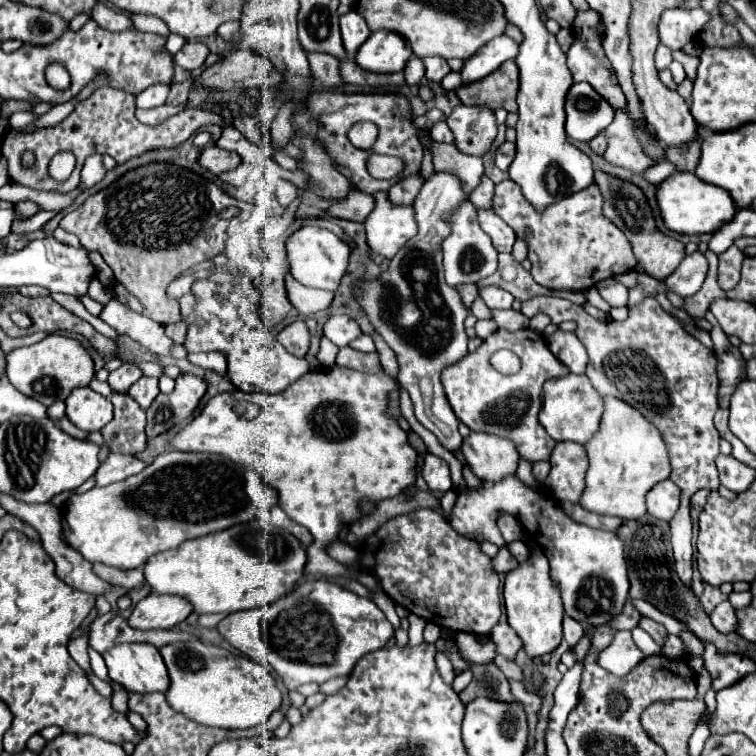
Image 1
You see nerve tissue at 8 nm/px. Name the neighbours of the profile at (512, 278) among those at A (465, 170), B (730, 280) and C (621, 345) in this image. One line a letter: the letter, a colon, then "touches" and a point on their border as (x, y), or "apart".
A: apart
B: apart
C: touches (553, 296)

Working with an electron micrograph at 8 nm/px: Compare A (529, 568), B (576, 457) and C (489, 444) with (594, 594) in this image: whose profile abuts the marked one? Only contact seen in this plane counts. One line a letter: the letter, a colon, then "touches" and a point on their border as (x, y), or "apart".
A: touches (550, 574)
B: touches (549, 493)
C: touches (499, 479)

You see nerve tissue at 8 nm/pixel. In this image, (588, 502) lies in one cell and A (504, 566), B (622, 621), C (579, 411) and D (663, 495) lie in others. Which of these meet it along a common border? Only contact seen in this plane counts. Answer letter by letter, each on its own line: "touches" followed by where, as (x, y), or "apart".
A: apart
B: apart
C: touches (599, 421)
D: touches (650, 490)

